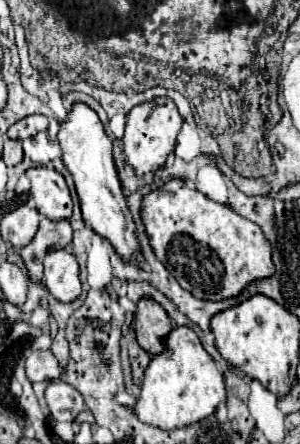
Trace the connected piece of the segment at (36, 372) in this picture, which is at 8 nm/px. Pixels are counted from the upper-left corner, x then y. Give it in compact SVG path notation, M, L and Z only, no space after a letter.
M32 351L26 359L26 377L30 381L56 381L62 373L54 353L48 351Z

